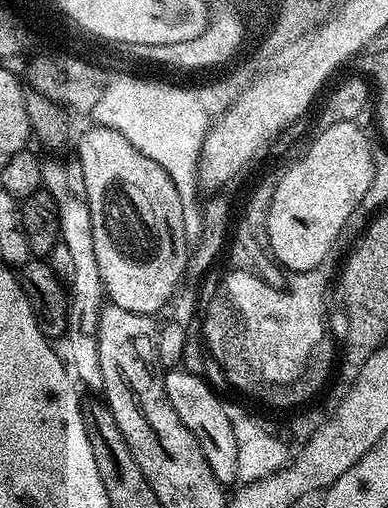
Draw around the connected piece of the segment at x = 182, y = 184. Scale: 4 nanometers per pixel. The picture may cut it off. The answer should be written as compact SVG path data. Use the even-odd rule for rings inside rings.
M128 80L113 83L113 86L105 88L101 100L97 100L91 110L90 117L94 125L116 130L125 140L129 140L129 144L133 144L133 148L137 148L137 152L145 152L149 160L157 160L157 164L165 168L169 180L173 180L177 188L177 196L181 196L183 201L187 233L199 236L202 222L195 212L195 206L192 206L195 158L203 133L202 115L198 111L197 101L189 93L167 89L166 86Z

